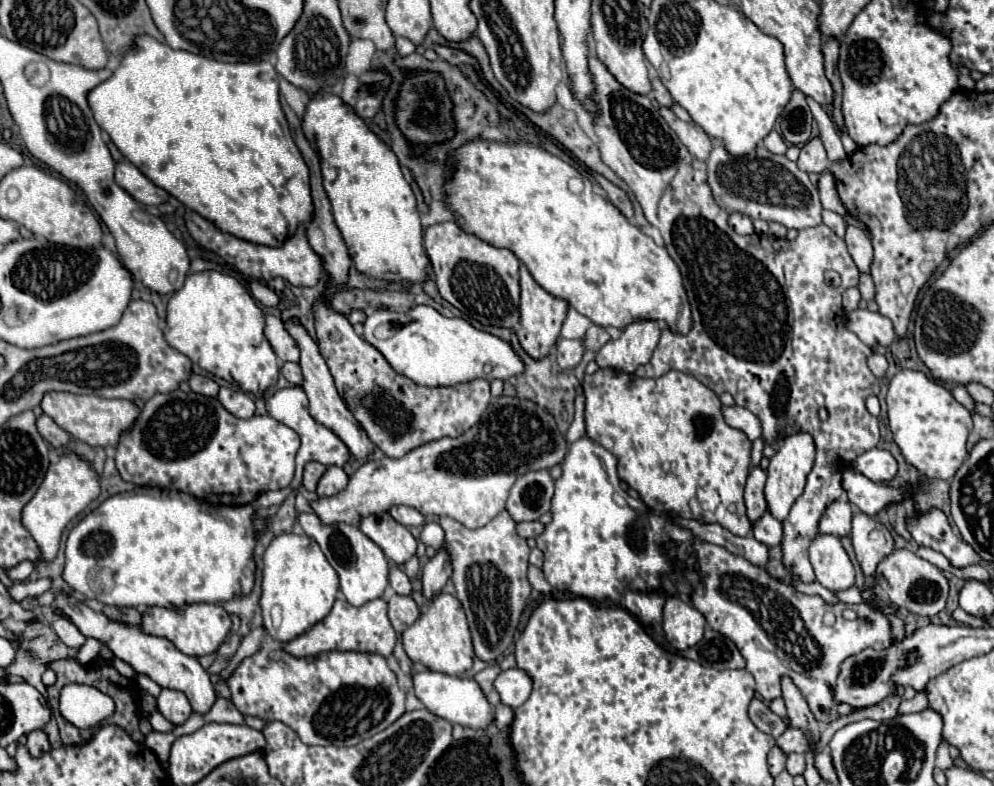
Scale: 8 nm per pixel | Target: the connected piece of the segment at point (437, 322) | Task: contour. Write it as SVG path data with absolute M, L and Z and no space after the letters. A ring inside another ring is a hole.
M418 305L410 309L408 313L398 313L390 309L376 309L370 313L364 321L364 339L374 345L384 359L390 363L390 367L412 379L418 385L456 385L472 379L510 379L520 373L524 373L522 359L514 353L510 343L506 343L500 337L494 337L486 331L474 329L464 319L448 319L440 315L436 309ZM378 327L392 329L392 337L388 339L376 339L374 331Z

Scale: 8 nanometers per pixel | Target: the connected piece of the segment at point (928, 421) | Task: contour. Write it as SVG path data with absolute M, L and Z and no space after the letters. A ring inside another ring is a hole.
M900 371L888 385L888 417L894 441L910 465L928 477L952 482L956 469L965 461L966 439L972 431L972 413L958 405L952 393L920 371Z

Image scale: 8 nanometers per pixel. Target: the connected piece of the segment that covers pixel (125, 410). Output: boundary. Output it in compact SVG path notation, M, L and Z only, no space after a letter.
M52 391L46 393L42 403L42 411L56 421L58 427L62 427L66 433L70 433L74 439L86 441L88 445L116 445L118 435L128 429L134 419L138 417L138 407L132 401L126 399L102 399L96 395L70 395L64 391Z

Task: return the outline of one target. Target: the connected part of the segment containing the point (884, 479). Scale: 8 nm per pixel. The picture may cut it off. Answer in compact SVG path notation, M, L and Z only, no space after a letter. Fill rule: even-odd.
M870 449L854 461L854 467L876 483L888 483L898 473L898 463L894 455L886 449Z

